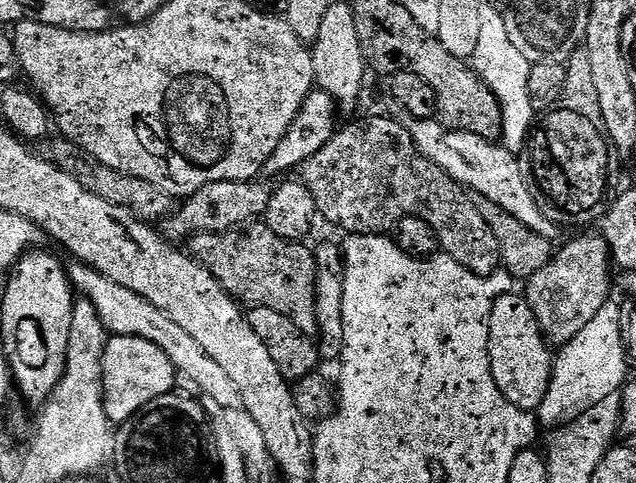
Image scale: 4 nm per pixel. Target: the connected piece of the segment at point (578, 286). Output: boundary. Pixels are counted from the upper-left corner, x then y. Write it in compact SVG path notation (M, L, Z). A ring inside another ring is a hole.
M596 234L578 236L556 252L549 257L543 269L536 270L525 281L524 299L533 312L543 337L551 345L563 346L596 318L598 312L607 307L612 257L605 240Z

